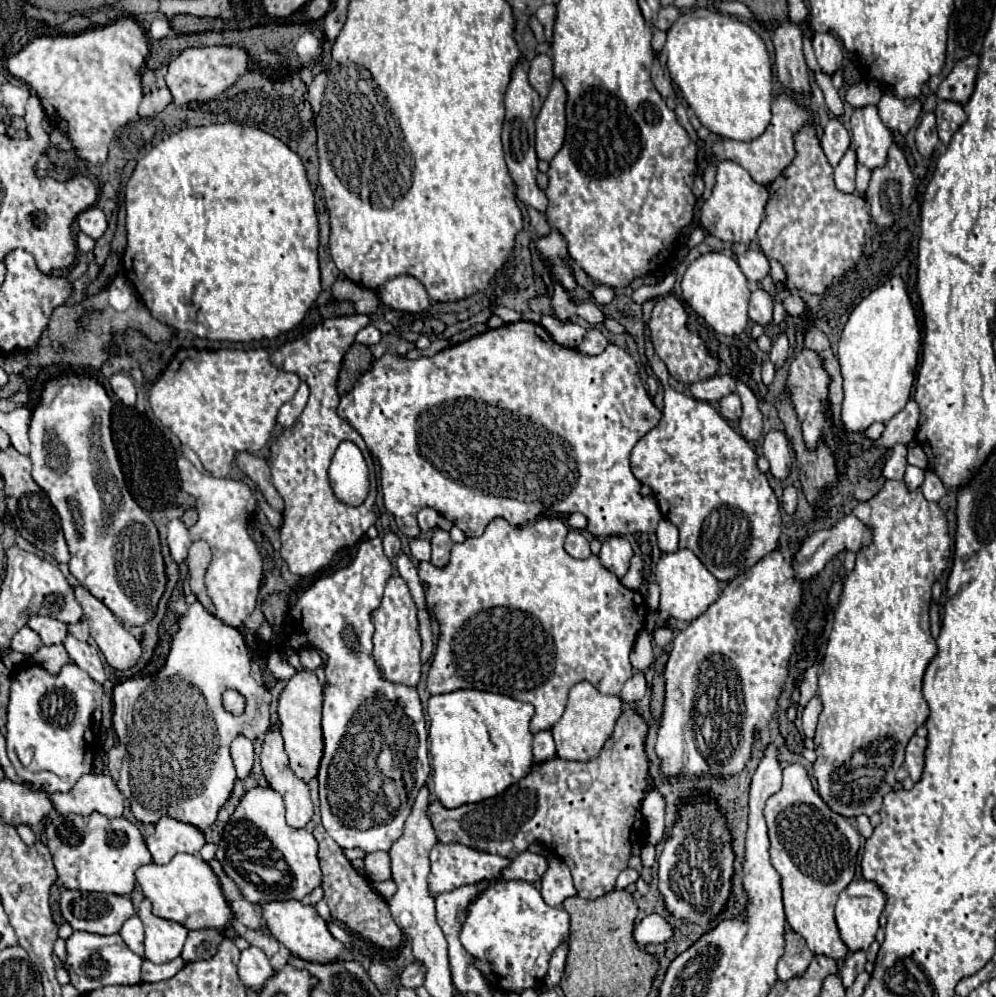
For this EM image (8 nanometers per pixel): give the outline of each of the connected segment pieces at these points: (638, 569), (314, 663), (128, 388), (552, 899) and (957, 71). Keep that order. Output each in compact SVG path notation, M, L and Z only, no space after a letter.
M636 553L632 557L632 565L630 565L630 571L626 573L626 577L622 579L622 585L628 587L628 589L638 589L642 583L642 557L640 553Z
M308 647L308 649L300 649L298 651L300 655L300 663L306 667L306 669L318 669L322 665L322 657L320 657L320 651L314 649L314 647Z
M118 373L118 375L112 375L110 377L110 385L112 385L112 391L114 395L128 407L132 407L136 403L136 385L132 381L132 377L124 375L124 373Z
M550 855L548 863L550 863L550 867L542 879L540 893L550 907L560 907L564 899L576 895L576 889L574 889L568 865L558 855Z
M970 55L954 65L950 75L940 83L938 97L946 101L958 101L966 103L974 91L974 81L978 73L978 57Z

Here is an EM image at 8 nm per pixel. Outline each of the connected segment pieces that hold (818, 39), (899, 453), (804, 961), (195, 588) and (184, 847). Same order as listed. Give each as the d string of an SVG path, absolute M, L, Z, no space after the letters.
M816 33L812 43L814 43L816 57L818 57L818 65L824 73L832 75L834 71L842 67L842 57L844 57L842 47L832 33Z
M894 445L892 457L884 465L884 477L886 479L902 479L906 465L908 465L906 463L906 445Z
M788 929L786 931L786 953L778 961L778 979L790 981L794 977L800 977L808 969L812 957L814 955L808 949L806 941L798 933Z
M194 541L192 547L188 549L188 571L190 571L190 589L196 595L196 599L204 605L204 609L208 609L210 613L214 613L214 605L210 601L210 597L206 595L206 587L204 587L204 573L210 565L212 559L212 551L208 547L206 541Z
M162 817L154 825L154 833L146 837L152 861L160 865L168 863L176 853L198 853L204 843L202 831L172 817Z

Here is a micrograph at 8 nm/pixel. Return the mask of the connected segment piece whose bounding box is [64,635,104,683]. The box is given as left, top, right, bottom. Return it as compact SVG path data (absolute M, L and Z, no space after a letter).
M74 635L66 637L64 647L66 647L72 663L76 663L80 669L84 669L96 683L104 683L104 665L102 665L98 647L78 641Z

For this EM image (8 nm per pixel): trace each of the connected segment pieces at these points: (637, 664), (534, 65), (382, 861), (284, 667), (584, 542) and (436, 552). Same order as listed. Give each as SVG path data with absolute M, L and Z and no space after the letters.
M642 629L634 641L634 647L632 647L632 653L630 653L630 661L632 661L632 667L638 669L638 671L644 671L650 667L650 663L654 661L654 655L652 655L652 635Z
M542 53L542 55L536 55L532 61L530 61L530 71L528 71L528 79L530 79L530 85L540 93L540 97L544 99L550 91L550 85L552 85L552 59Z
M376 851L366 855L366 877L370 877L370 881L386 881L392 877L388 851Z
M272 651L270 653L270 657L268 657L268 669L274 673L276 679L290 679L290 677L296 673L294 667L290 667L288 663L284 663L284 661L280 659L278 651Z
M570 531L566 537L566 551L574 559L586 559L590 557L590 543L580 531Z
M436 529L434 537L432 537L432 563L436 567L444 567L448 563L450 547L452 547L452 541L450 541L448 531Z

